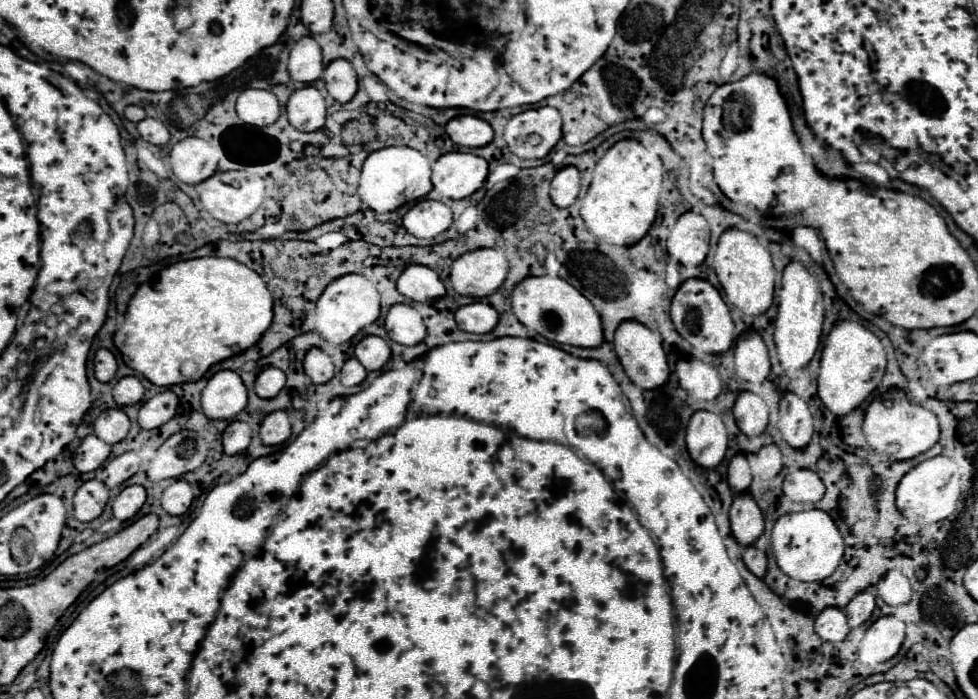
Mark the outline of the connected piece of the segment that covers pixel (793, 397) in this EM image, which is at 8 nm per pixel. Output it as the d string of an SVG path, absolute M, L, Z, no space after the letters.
M785 391L779 401L779 429L791 447L805 447L813 435L813 415L807 401L793 391Z

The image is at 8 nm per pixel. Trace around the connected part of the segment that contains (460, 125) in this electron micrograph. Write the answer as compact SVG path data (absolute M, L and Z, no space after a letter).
M457 115L449 119L445 131L449 133L451 141L467 147L481 147L493 139L491 125L475 115Z

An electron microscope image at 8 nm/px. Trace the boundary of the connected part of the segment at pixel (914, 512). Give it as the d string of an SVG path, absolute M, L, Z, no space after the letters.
M935 455L931 459L921 461L901 477L897 485L897 507L909 521L927 525L949 517L955 511L959 495L961 495L959 475L955 473L953 461L945 455Z

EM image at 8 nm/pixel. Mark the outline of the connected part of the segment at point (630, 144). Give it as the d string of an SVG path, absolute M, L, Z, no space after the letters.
M621 139L605 151L593 169L591 187L581 203L581 217L589 231L603 241L615 245L631 245L639 241L651 227L661 193L663 161L649 153L637 139Z

